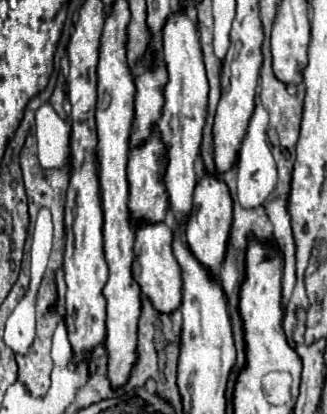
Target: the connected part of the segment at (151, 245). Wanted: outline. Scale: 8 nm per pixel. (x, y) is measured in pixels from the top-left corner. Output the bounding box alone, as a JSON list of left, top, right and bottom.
[132,223,182,315]

